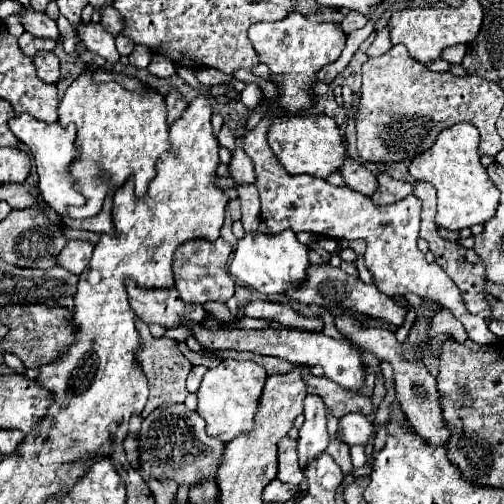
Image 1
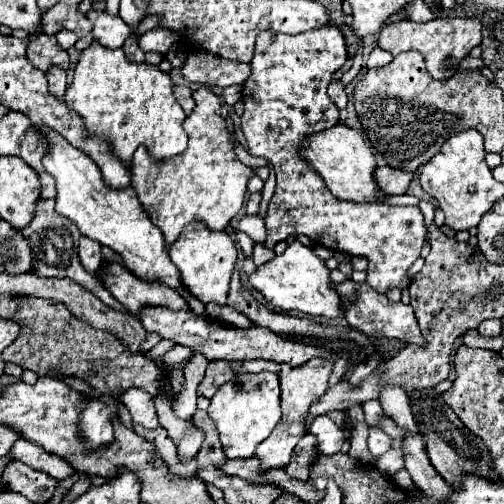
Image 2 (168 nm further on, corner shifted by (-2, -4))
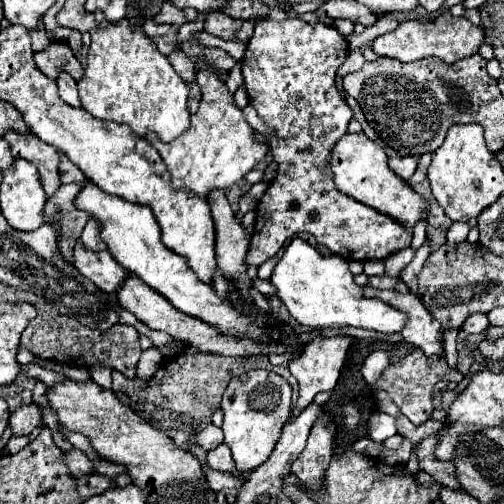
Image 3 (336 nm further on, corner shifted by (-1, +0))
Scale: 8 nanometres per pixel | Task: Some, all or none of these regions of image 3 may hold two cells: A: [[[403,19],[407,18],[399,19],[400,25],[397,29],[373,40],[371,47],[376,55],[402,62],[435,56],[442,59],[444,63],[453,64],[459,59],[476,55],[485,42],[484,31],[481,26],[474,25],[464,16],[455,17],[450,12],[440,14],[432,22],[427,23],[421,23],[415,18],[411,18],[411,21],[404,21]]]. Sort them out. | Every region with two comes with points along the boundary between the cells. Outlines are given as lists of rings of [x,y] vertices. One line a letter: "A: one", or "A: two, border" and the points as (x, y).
A: one

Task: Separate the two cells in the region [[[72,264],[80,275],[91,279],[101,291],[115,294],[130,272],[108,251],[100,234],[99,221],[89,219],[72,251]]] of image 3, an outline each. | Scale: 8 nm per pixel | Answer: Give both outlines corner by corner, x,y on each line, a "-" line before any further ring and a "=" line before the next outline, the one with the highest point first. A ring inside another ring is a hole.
92,218
87,221
85,228
83,228
80,241
83,242
83,246
90,251
103,252
108,250
100,234
99,221
=
77,240
72,251
72,264
80,275
91,279
101,291
115,294
130,272
121,267
108,250
90,251

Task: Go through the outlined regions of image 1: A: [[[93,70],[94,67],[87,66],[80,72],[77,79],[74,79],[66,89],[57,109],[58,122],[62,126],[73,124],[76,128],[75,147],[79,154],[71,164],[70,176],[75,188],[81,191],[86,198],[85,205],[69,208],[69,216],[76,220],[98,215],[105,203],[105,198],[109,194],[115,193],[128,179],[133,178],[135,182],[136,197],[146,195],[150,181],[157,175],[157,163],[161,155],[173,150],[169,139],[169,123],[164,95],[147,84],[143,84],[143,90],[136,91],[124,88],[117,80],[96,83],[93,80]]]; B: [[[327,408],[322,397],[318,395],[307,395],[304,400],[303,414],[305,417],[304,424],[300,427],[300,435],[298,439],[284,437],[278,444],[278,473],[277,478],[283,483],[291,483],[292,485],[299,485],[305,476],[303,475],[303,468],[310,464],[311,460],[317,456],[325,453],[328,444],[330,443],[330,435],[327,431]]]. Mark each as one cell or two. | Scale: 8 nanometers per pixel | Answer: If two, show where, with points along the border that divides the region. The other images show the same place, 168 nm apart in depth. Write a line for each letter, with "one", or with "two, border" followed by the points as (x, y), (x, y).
A: one
B: two, border (296, 439), (298, 464), (302, 468)

